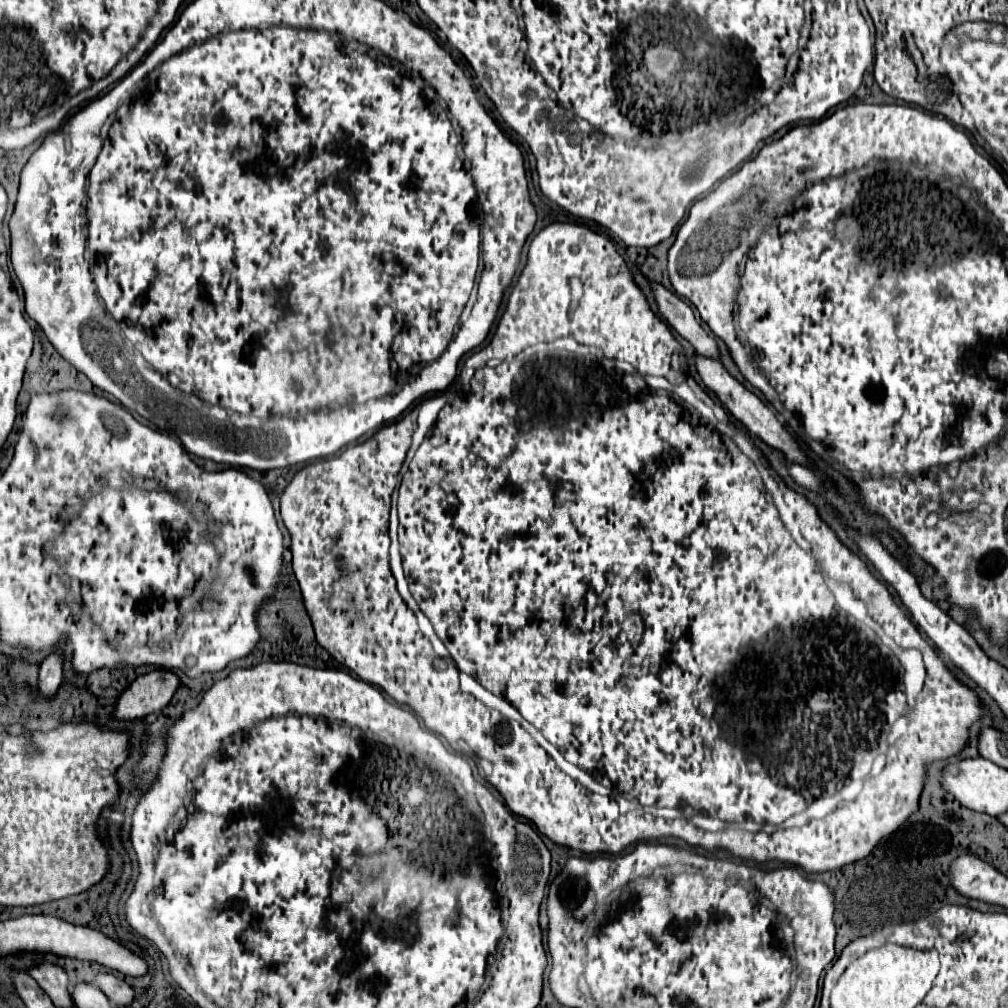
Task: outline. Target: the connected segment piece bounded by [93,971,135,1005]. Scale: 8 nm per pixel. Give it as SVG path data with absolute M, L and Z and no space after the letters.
M101 971L101 973L95 975L95 981L93 981L93 983L95 983L95 985L109 997L109 1001L115 1003L115 1005L129 1005L129 1003L133 1003L133 999L135 999L133 989L131 989L123 979L115 977L113 973Z

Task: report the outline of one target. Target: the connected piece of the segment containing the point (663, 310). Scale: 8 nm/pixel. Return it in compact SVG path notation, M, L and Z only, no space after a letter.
M651 283L651 291L655 295L655 303L657 303L659 315L681 337L685 337L697 349L697 353L719 359L715 337L709 337L709 333L697 323L695 313L689 307L689 303L685 303L685 301L681 303L681 297L679 295L671 293L669 289L665 289L663 285L657 285L657 283Z

